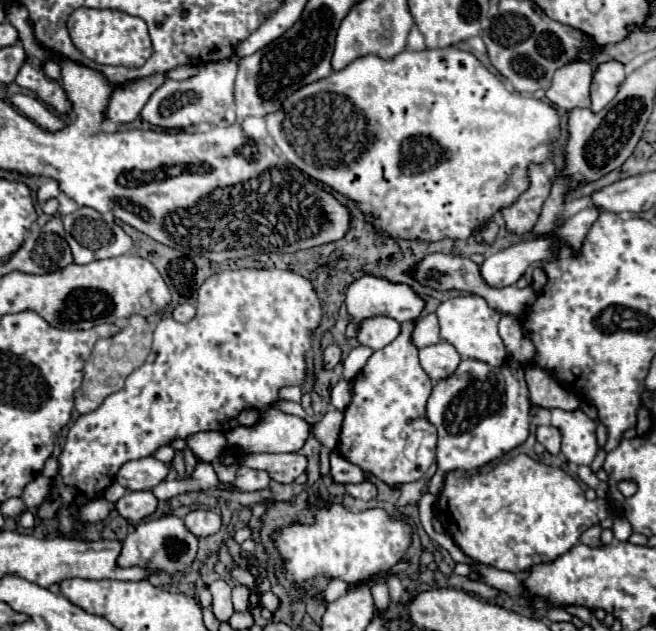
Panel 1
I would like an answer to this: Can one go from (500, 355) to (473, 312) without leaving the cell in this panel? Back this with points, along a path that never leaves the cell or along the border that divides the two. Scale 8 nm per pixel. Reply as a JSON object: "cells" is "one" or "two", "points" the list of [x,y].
{"cells":"one","points":[[476,340]]}

